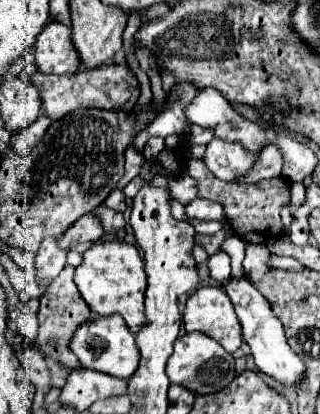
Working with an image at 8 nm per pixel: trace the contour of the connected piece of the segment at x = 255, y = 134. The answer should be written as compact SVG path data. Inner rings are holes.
M204 88L186 108L186 116L192 124L214 128L218 138L230 142L238 140L248 150L264 148L264 128L240 116L232 104L214 88Z

